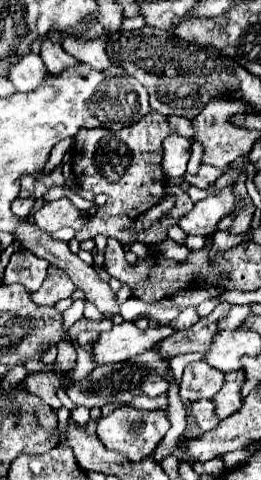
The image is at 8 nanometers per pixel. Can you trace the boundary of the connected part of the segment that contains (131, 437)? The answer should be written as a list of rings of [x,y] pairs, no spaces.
[[[120,405],[108,417],[98,419],[96,433],[98,433],[100,441],[104,441],[106,449],[126,453],[132,461],[140,461],[142,457],[152,455],[152,451],[164,439],[168,429],[170,429],[170,421],[168,421],[166,411],[136,411],[130,405]]]

